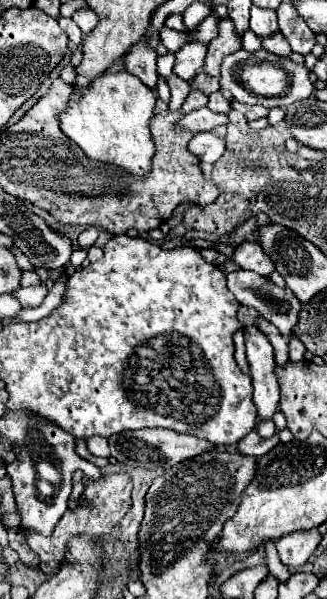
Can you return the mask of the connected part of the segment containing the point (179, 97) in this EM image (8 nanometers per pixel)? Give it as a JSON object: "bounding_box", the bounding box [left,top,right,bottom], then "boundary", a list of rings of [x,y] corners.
{"bounding_box":[166,75,192,109],"boundary":[[[170,75],[170,77],[166,77],[166,83],[168,83],[168,87],[170,87],[170,109],[180,109],[182,107],[182,103],[184,103],[184,99],[186,99],[186,95],[192,91],[192,87],[190,87],[190,83],[188,81],[178,81],[178,77],[176,75]]]}

